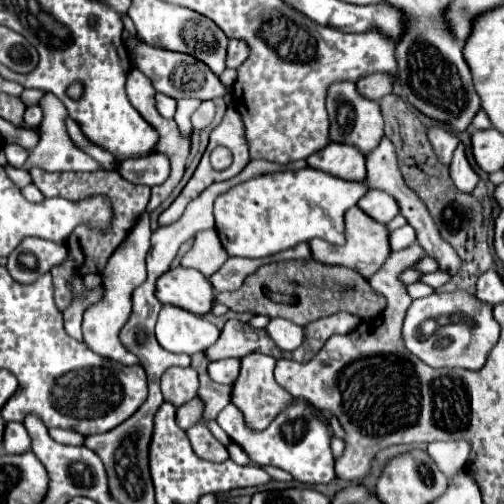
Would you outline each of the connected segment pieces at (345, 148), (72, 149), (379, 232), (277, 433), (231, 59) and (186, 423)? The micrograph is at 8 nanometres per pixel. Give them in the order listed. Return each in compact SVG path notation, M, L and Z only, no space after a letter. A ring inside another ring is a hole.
M329 143L323 151L311 155L307 165L345 181L365 181L367 175L365 157L351 145Z
M45 93L45 97L39 102L41 109L43 110L43 121L40 124L41 136L37 147L29 153L29 159L25 163L25 171L29 171L29 167L37 165L45 171L109 171L105 169L99 161L95 161L93 157L89 157L87 153L83 153L81 149L77 149L67 133L67 127L65 127L65 119L69 117L65 105L53 95L53 93Z
M351 207L345 213L345 245L333 245L333 243L323 241L323 239L311 239L309 241L311 257L317 259L319 263L325 263L325 265L349 267L353 271L359 271L359 275L363 275L365 279L369 279L385 263L385 259L391 253L389 243L387 243L387 235L389 235L389 231L385 229L385 225L367 217L359 207Z
M303 399L293 401L293 405L287 407L285 411L281 411L271 421L271 425L263 431L253 431L251 427L247 427L241 411L231 403L217 415L217 423L239 447L243 447L247 451L251 461L257 465L279 467L279 469L291 473L293 479L297 479L301 483L309 483L309 485L329 483L335 477L333 455L331 455L331 447L329 447L329 431L313 415L313 409L307 407L307 403Z
M231 39L229 51L227 51L227 67L237 69L247 57L249 57L249 45L241 39Z
M191 399L189 403L185 403L185 405L181 405L177 409L177 425L181 429L189 429L191 425L195 425L199 421L201 411L203 411L201 401L199 399Z

